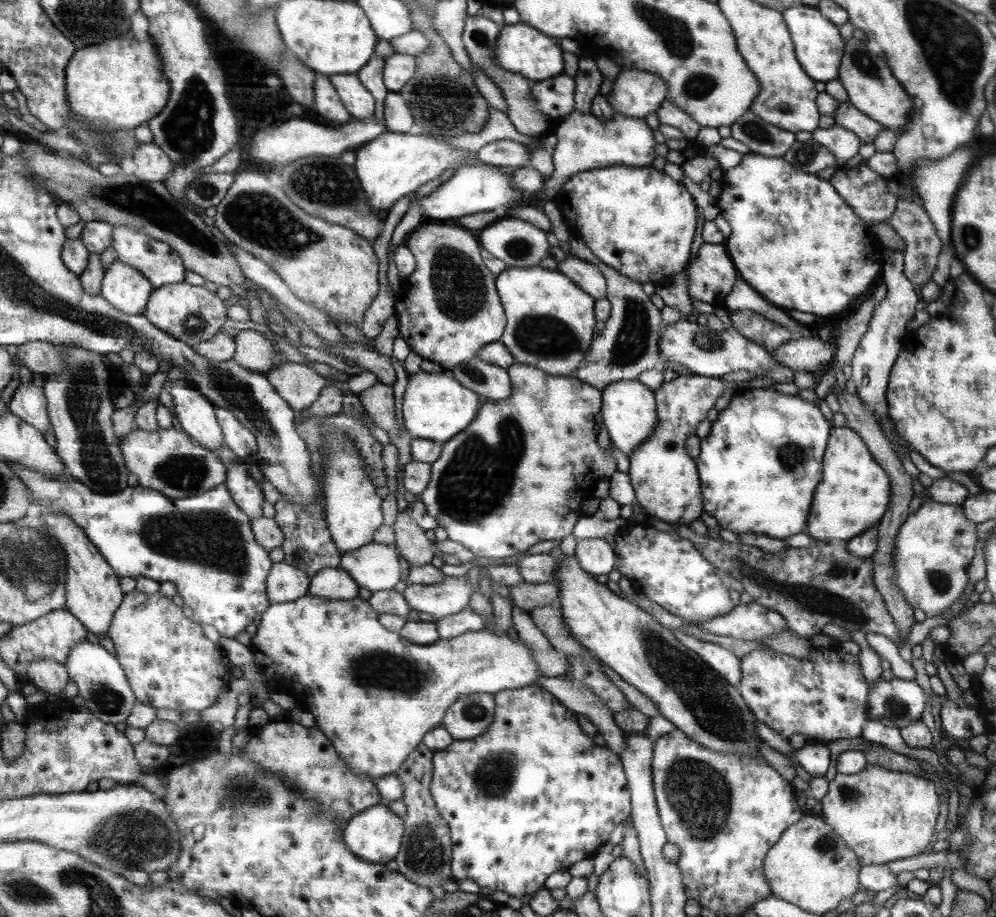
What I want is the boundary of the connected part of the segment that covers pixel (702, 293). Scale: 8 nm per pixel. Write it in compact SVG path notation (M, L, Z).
M705 242L699 248L697 257L693 260L693 263L689 264L689 276L691 281L689 296L711 305L722 305L722 302L724 302L726 296L730 294L734 286L737 274L738 272L725 245Z

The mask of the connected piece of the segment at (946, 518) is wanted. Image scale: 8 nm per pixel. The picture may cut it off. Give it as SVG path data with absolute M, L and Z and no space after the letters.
M924 499L918 511L908 515L896 534L896 550L892 554L893 582L902 591L906 603L928 617L949 610L968 586L968 569L976 556L979 539L977 525L972 524L963 507Z

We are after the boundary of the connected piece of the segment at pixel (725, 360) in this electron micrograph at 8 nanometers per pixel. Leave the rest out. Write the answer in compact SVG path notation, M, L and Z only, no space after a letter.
M687 318L673 322L670 326L664 326L659 339L659 356L661 365L667 366L668 362L682 364L694 375L718 378L729 372L749 370L757 372L758 377L760 372L765 370L770 374L770 378L778 383L796 381L794 371L787 365L780 364L763 345L748 340L748 337L742 336L735 330L716 332L707 325L702 326L700 323L688 321Z

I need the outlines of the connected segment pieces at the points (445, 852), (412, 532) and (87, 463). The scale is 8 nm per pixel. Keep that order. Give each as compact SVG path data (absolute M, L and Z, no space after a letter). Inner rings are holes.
M423 742L408 755L406 762L395 773L405 784L406 804L406 834L399 854L395 856L398 864L397 871L403 873L408 880L424 887L441 886L445 880L454 879L451 864L454 858L452 852L450 825L440 817L435 808L435 799L431 795L431 783L434 778L434 750L429 749Z
M406 509L397 514L393 529L396 533L395 546L399 549L401 558L410 566L420 568L432 562L435 556L434 543L426 538L425 530L418 526Z
M59 345L59 348L63 348L63 352L69 356L69 369L59 375L48 375L44 381L45 393L49 398L49 413L58 438L57 451L67 464L68 472L78 480L84 481L84 484L100 494L118 494L128 487L127 480L131 475L124 462L122 440L117 435L114 422L117 413L114 394L118 388L118 378L123 372L105 354L80 345Z

